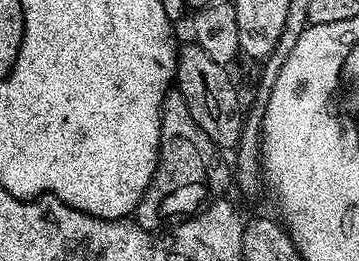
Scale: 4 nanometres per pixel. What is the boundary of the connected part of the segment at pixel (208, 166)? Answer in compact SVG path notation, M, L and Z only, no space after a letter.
M177 90L167 92L160 118L158 168L137 206L136 223L146 232L158 234L219 199L225 193L222 191L232 184L231 165L227 161L225 164L222 156L212 138L208 138L208 134L196 126L196 118L192 118L188 111L188 102L184 102Z

